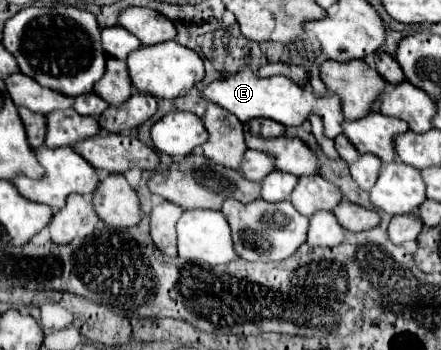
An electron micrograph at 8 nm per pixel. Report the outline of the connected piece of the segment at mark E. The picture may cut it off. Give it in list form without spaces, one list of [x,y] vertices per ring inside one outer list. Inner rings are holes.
[[[246,63],[244,67],[240,67],[236,73],[228,75],[228,77],[220,77],[216,81],[212,81],[210,85],[206,85],[202,89],[202,97],[210,103],[216,103],[218,107],[230,111],[232,115],[236,115],[242,123],[254,119],[254,117],[268,117],[268,119],[274,119],[282,125],[286,123],[294,123],[294,107],[304,107],[302,115],[308,117],[310,113],[316,113],[322,117],[324,121],[324,127],[326,127],[326,137],[334,139],[336,135],[342,133],[342,121],[344,121],[344,115],[340,111],[340,99],[336,95],[324,95],[324,97],[318,97],[306,87],[298,87],[294,85],[294,81],[286,79],[284,75],[274,75],[274,77],[258,77],[256,71],[252,69],[250,63]]]

